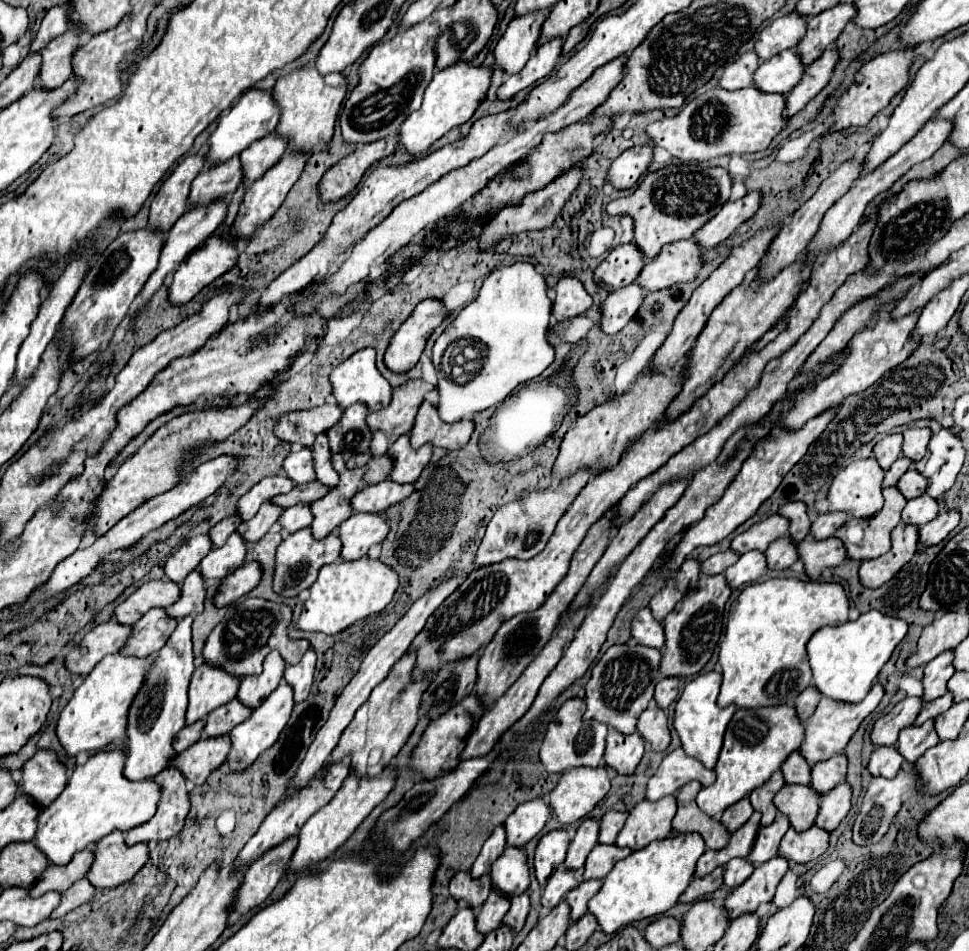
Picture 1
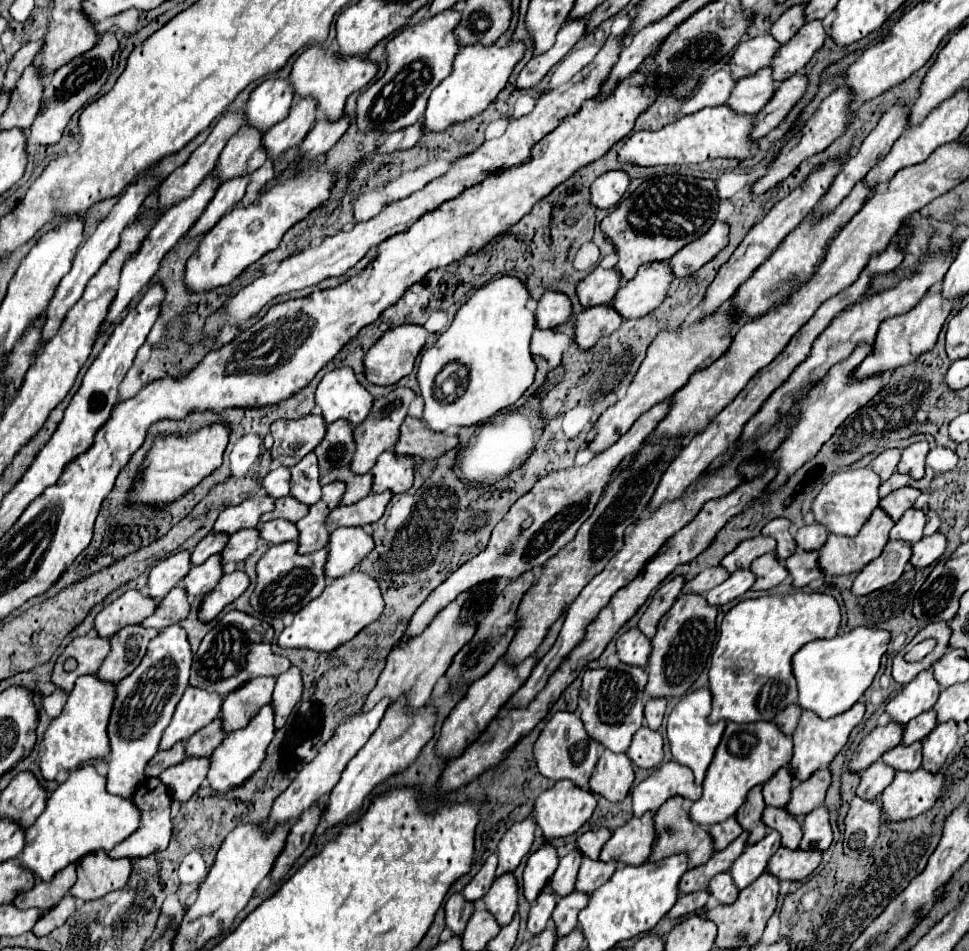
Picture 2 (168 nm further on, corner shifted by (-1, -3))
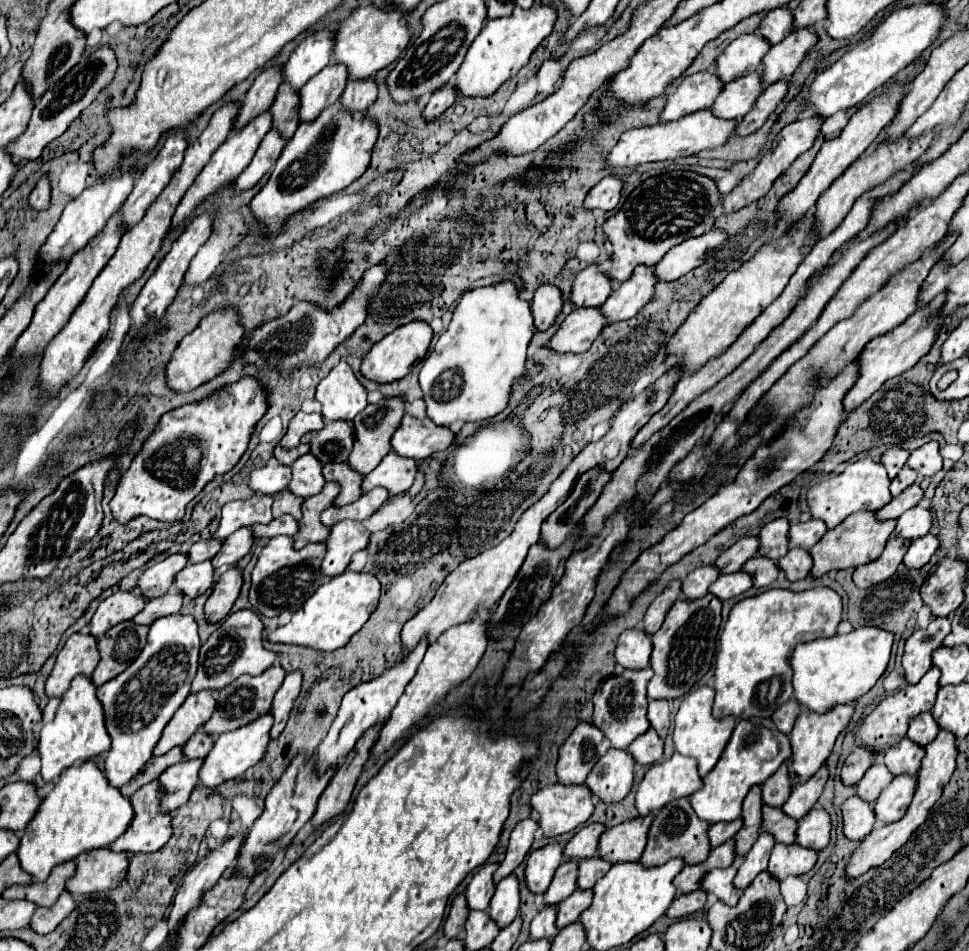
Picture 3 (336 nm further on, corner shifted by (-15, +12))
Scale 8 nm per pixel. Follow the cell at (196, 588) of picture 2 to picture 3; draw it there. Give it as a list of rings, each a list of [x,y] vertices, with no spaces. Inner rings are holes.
[[[202,561],[196,565],[186,565],[174,581],[174,587],[184,593],[186,597],[194,599],[198,595],[202,595],[206,589],[212,587],[212,575],[214,575],[214,567],[210,561]]]

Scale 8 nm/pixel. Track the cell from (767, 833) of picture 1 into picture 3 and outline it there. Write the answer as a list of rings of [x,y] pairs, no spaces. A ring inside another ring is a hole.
[[[760,833],[758,841],[752,845],[752,849],[746,853],[742,865],[738,867],[738,873],[736,873],[734,881],[732,881],[732,885],[736,889],[744,891],[758,873],[766,871],[768,855],[770,855],[772,847],[774,847],[774,837],[770,833]]]

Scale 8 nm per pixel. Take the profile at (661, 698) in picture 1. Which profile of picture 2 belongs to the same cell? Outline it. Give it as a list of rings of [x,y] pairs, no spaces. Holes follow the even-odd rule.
[[[648,698],[644,708],[644,718],[652,730],[660,728],[664,712],[666,712],[666,704],[668,704],[668,698]]]

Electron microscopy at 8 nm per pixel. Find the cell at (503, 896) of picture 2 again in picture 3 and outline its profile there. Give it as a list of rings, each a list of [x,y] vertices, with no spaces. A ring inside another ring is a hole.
[[[512,873],[496,885],[496,893],[490,901],[488,913],[492,921],[496,921],[500,929],[504,929],[518,917],[518,909],[520,909],[520,891],[518,891],[518,879]]]

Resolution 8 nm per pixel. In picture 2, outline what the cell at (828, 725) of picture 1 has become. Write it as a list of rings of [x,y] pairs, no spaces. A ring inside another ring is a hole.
[[[864,702],[854,704],[850,710],[846,710],[840,716],[834,716],[830,720],[818,720],[818,716],[814,716],[814,712],[802,712],[800,724],[792,736],[794,738],[794,754],[790,760],[790,770],[792,770],[794,778],[798,778],[802,782],[802,780],[808,780],[818,768],[826,768],[834,760],[834,756],[844,748],[850,732],[862,722],[864,714],[866,714]]]

